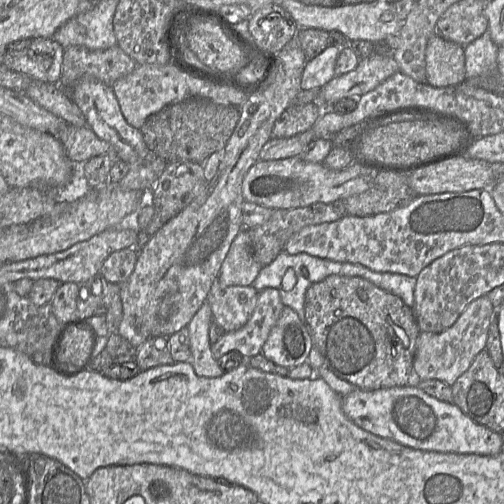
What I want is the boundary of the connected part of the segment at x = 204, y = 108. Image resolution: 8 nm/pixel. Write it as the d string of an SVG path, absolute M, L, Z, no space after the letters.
M188 98L165 106L149 116L141 127L150 151L168 162L204 163L214 152L224 148L240 118L240 107L216 104L202 98Z

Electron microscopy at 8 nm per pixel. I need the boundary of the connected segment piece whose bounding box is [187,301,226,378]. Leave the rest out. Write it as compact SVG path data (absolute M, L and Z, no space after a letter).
M205 301L187 327L190 337L190 364L195 373L204 378L217 378L226 373L211 352L209 327L212 322L211 307Z

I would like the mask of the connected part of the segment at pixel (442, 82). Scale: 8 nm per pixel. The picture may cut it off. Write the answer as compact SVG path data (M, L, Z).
M434 33L425 51L426 83L435 88L459 85L466 81L464 47Z

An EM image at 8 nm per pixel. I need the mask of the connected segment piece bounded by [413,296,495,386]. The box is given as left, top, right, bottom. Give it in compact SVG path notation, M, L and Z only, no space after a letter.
M487 296L472 301L453 326L441 333L420 332L413 359L414 379L439 380L452 386L471 366L475 357L485 350L495 308Z

